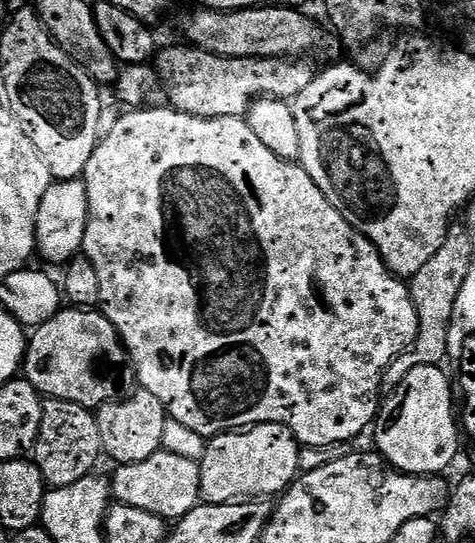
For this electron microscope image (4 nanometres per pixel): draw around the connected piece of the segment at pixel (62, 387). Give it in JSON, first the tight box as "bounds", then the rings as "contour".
{"bounds":[24,306,136,410],"contour":[[[77,306],[63,307],[52,319],[29,333],[24,379],[43,397],[76,402],[91,410],[101,408],[115,397],[125,398],[136,388],[134,365],[130,363],[130,355],[118,339],[118,332],[112,322],[108,322],[108,318],[104,318],[101,311],[83,310]]]}

